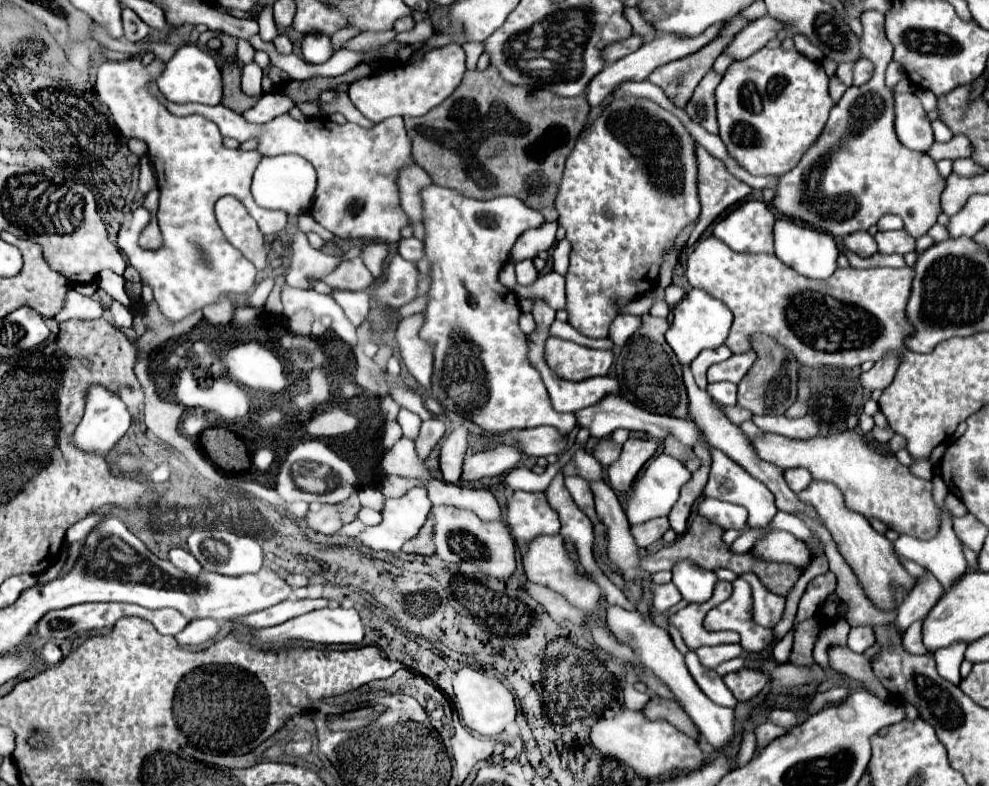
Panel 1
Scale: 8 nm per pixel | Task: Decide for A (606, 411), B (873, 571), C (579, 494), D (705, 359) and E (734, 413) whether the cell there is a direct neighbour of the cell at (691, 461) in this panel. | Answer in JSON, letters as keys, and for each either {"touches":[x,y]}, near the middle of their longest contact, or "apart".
{"A":{"touches":[678,439]},"B":"apart","C":"apart","D":"apart","E":"apart"}

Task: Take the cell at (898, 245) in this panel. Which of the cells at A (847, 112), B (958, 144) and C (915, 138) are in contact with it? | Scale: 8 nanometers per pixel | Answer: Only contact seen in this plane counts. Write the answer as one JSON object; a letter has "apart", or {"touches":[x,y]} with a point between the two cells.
{"A":{"touches":[909,233]},"B":"apart","C":"apart"}

